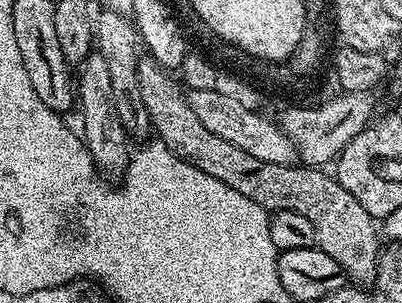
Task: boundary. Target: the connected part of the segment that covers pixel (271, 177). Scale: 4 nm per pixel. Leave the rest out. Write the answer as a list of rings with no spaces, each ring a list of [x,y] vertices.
[[[150,59],[140,60],[137,79],[141,99],[149,111],[152,130],[158,140],[169,146],[182,161],[205,171],[205,175],[213,175],[213,179],[221,179],[221,183],[233,187],[233,191],[241,191],[245,199],[253,199],[253,203],[265,210],[284,209],[305,215],[305,219],[313,223],[318,249],[341,263],[344,274],[352,282],[374,282],[381,252],[379,233],[375,230],[376,218],[371,217],[369,211],[365,211],[365,207],[361,207],[361,203],[357,203],[357,199],[353,199],[353,195],[349,195],[349,191],[345,191],[345,187],[341,187],[330,172],[302,163],[265,163],[261,159],[253,159],[253,155],[241,151],[241,147],[233,147],[233,143],[213,135],[213,131],[197,119],[193,107],[189,107],[184,86],[168,70]]]

